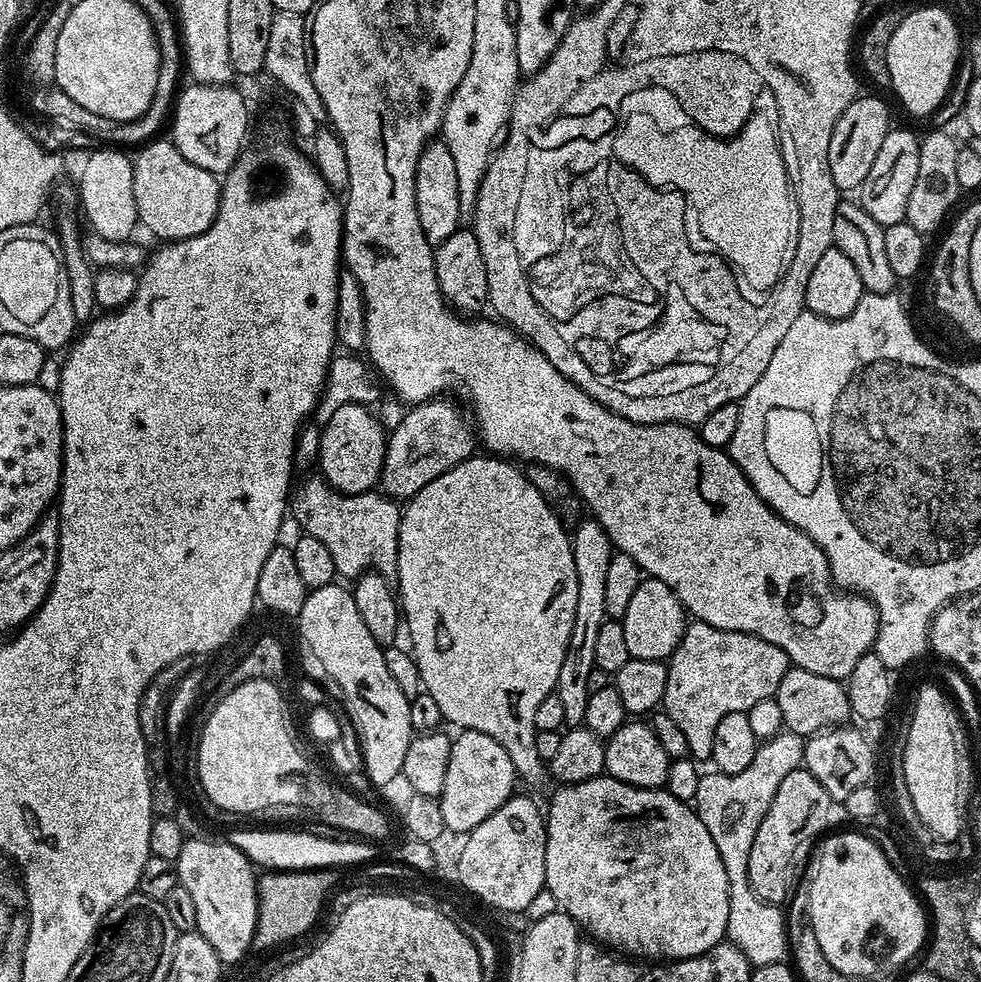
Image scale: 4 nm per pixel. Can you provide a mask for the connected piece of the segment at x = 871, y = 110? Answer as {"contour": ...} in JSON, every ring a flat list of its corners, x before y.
{"contour":[[857,95,856,99,842,110,842,118,834,122,834,134,830,134,830,178,834,178,835,191,840,194,855,193,866,182,870,166,882,147,886,134,890,131,888,124,888,104,876,96]]}

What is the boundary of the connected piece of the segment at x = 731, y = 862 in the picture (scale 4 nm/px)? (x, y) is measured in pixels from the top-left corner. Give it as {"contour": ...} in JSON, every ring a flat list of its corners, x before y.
{"contour":[[780,730,773,740,768,740,757,747,754,762,738,774,726,774,715,770,705,771,698,782,698,794,694,801,696,812,710,830,718,854,722,854,722,866,726,866,726,878,730,882,730,918,728,919,727,939,735,944,742,954,746,954,749,964,778,964,788,952,788,929,786,916,775,904,768,904,754,894,748,884,750,866,750,846,754,846,754,834,774,794,778,794,778,785,782,778,790,774,804,762,805,737,787,730]]}

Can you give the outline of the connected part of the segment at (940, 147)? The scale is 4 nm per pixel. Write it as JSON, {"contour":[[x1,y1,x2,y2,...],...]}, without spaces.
{"contour":[[928,132,920,136,918,178,914,182,914,191,910,193,910,202,906,202,904,215,905,221,910,226,914,226,914,230,925,234,936,231,939,233,942,225,949,219,950,213,957,207,956,199,962,196,957,177,957,159,960,149,961,145,956,144,955,138,948,132]]}

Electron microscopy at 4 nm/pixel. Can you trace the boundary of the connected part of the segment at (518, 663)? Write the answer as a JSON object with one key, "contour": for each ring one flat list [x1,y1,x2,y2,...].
{"contour":[[473,454,467,460,462,461,458,466,454,466,450,470,446,470,446,474,442,474,438,478,434,478,434,482,430,482,426,486,422,486,422,490,418,490,418,494,414,494,411,500,403,505,400,514,400,533,398,534,398,570,396,571,395,583,398,585,398,603,402,609,402,620,406,625,406,636,412,639,410,643,410,651,412,657,416,660,418,666,418,674,420,675,420,683,423,691,430,694,430,698,434,698,434,702,438,702,438,710,442,710,444,720,447,723,457,724,457,729,478,730,482,734,490,734,490,738,494,738,494,742,498,742,498,746,502,746,502,750,506,750,506,754,510,754,510,762,514,762,514,770,517,777,521,781,524,780,530,787,536,788,543,782,544,776,546,780,546,761,538,754,538,746,536,745,536,723,534,722,534,714,538,714,538,705,541,704,542,698,553,695,556,691,556,683,558,682,558,673,562,670,562,658,566,658,566,646,570,646,570,630,574,627,574,610,578,607,578,570,574,570,574,554,572,553,572,542,570,539,569,529,559,518,556,512,546,502,546,498,542,498,542,494,538,494,538,490,530,481,523,471,520,472,515,468,515,463,509,462,507,459,501,458,495,454]]}

